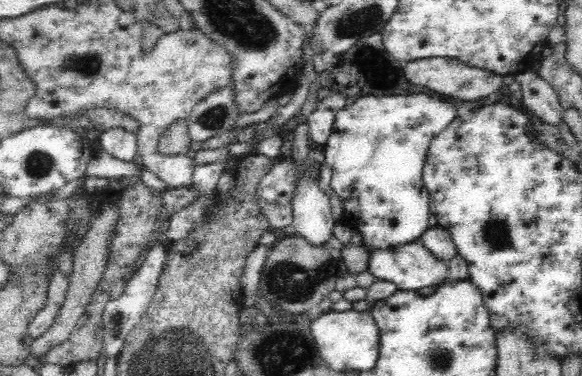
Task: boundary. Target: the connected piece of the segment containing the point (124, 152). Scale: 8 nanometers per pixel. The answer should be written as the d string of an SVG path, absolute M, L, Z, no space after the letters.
M109 129L104 131L98 138L100 149L121 161L138 160L138 145L136 135L125 129Z

